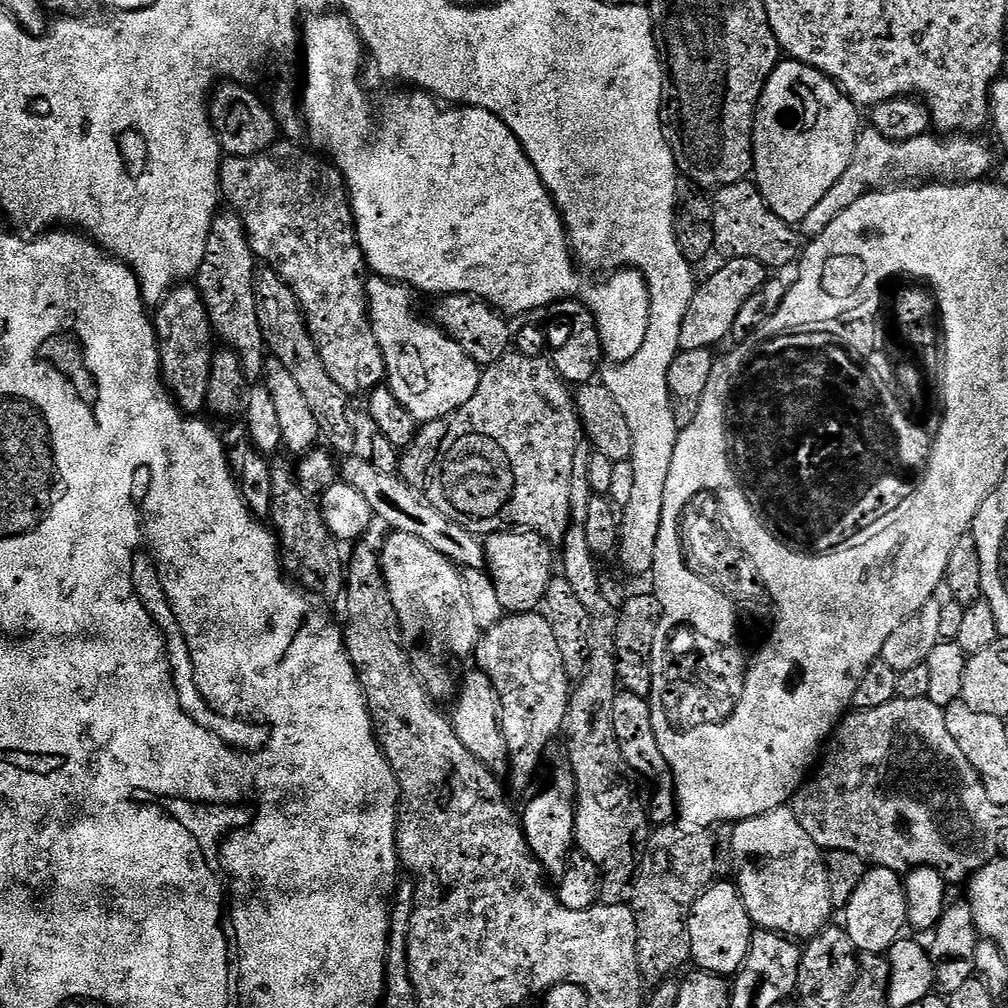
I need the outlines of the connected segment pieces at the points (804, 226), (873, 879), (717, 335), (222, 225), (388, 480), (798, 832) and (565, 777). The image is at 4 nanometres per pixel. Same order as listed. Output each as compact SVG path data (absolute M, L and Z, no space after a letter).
M865 127L861 131L860 137L856 139L854 158L850 158L850 166L846 166L846 174L842 174L842 178L838 178L838 182L834 182L834 186L830 186L830 190L826 190L822 202L818 202L818 206L814 206L814 210L810 210L810 214L806 214L806 218L800 221L799 231L808 238L822 234L822 230L826 230L826 226L830 226L830 222L834 222L834 218L838 218L838 214L842 214L842 210L854 206L854 202L858 202L858 198L862 198L868 192L883 192L901 186L916 186L921 182L974 184L983 181L987 177L984 175L996 164L997 149L994 144L994 149L992 149L991 142L983 140L982 137L983 135L980 134L929 134L910 138L910 142L894 142L890 138L878 134L876 128Z
M869 867L864 873L858 890L850 894L850 902L842 909L842 927L854 942L857 953L884 954L901 939L908 922L908 899L904 893L901 873L894 868Z
M728 258L723 261L724 265L717 270L713 276L708 276L699 281L694 298L690 298L690 306L686 306L686 318L682 318L682 335L679 336L680 351L686 350L709 350L715 349L715 344L720 344L725 339L731 337L734 318L746 306L746 302L754 295L754 290L758 290L770 279L769 269L764 267L762 262L754 262L754 258Z
M220 210L210 226L210 234L206 238L206 254L202 258L202 266L198 266L194 277L194 285L200 292L210 318L212 331L225 347L239 354L244 363L244 372L255 375L255 370L263 367L266 362L266 347L258 320L258 300L256 299L256 274L258 261L246 234L246 226L240 215L231 210Z
M360 454L345 455L338 464L339 479L345 484L354 486L354 490L358 490L358 494L362 494L366 502L370 502L370 510L379 523L381 520L382 523L389 524L388 528L392 532L412 534L426 546L442 554L460 570L483 569L485 567L484 540L475 536L470 530L458 526L458 522L450 522L446 514L442 514L437 508L430 506L427 500L421 498L405 482L403 476L395 471L392 472L383 472L378 465L363 460Z
M791 807L775 808L761 816L739 821L731 829L732 837L732 868L734 883L740 890L740 897L757 929L765 932L779 932L781 936L795 938L807 942L817 936L821 930L829 927L828 920L834 915L830 898L830 882L825 853L816 845L814 838L802 830L802 822L798 822Z
M560 762L552 772L552 781L525 806L522 823L524 836L536 861L545 869L563 869L570 859L576 838L576 782L567 763Z

